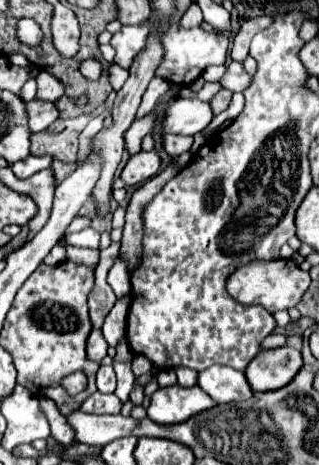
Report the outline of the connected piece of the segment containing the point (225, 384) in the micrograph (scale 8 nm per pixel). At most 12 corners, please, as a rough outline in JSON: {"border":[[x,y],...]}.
{"border":[[213,365],[199,387],[215,403],[253,395],[245,373]]}

